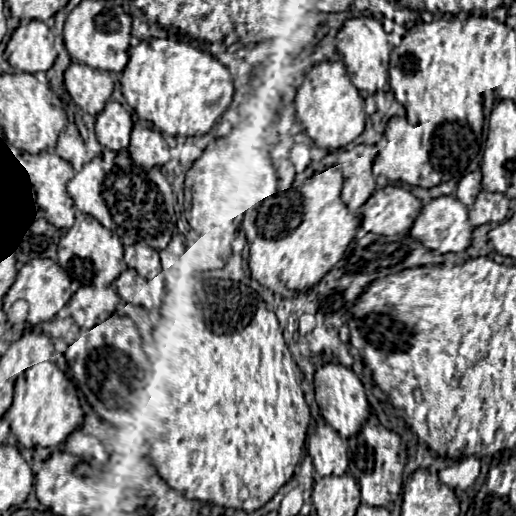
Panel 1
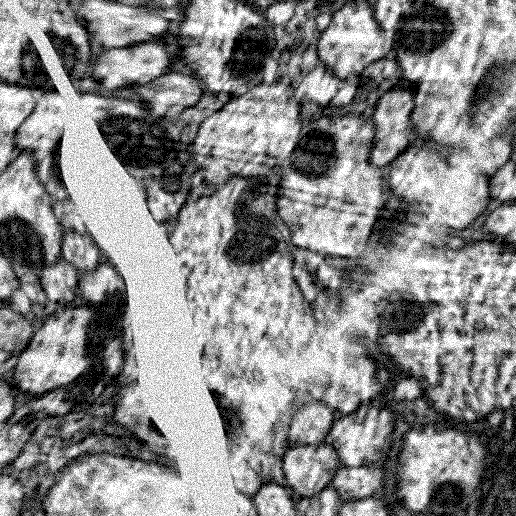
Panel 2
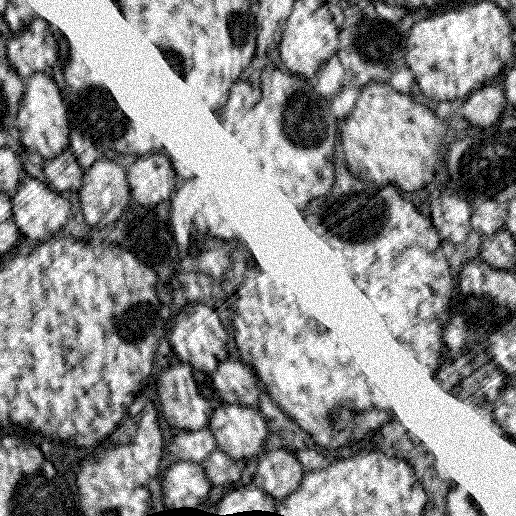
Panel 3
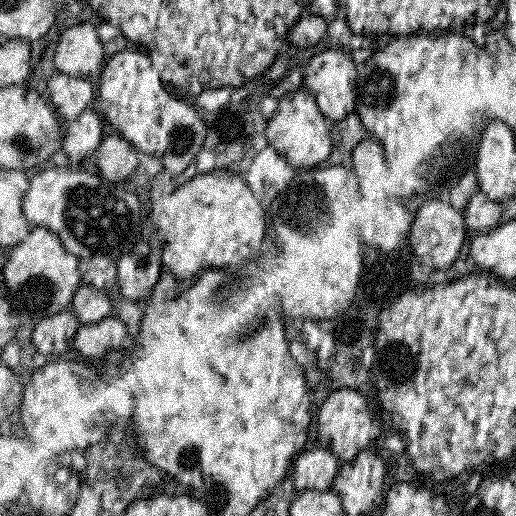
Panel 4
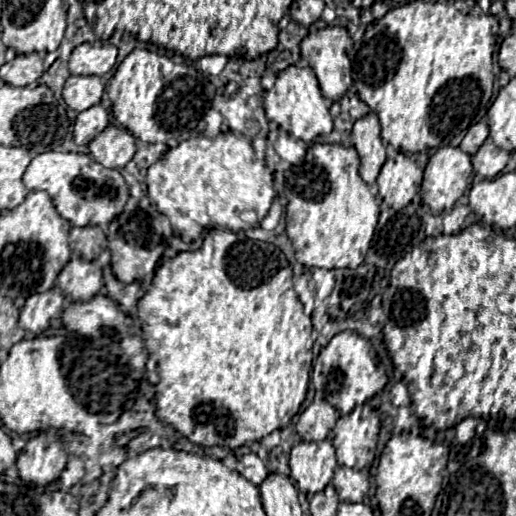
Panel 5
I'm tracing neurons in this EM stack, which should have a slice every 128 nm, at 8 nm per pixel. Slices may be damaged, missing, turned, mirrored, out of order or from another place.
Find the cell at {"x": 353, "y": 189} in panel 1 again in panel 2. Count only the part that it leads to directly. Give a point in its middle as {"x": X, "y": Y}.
{"x": 392, "y": 114}

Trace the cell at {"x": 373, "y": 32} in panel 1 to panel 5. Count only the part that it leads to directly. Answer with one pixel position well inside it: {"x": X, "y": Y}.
{"x": 325, "y": 51}

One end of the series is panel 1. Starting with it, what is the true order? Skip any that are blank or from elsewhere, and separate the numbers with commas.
1, 3, 4, 2, 5

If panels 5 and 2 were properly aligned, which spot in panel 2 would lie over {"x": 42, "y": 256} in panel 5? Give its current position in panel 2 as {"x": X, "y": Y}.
{"x": 37, "y": 236}

